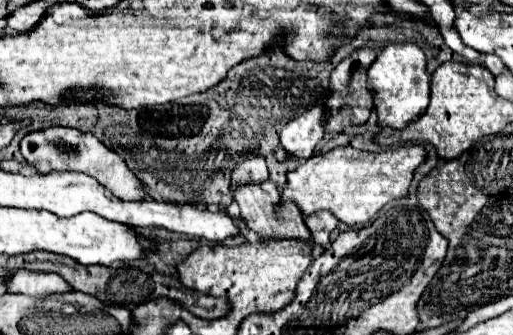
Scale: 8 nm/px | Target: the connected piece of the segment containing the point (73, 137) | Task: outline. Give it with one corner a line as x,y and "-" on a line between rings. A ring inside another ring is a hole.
49,127
39,133
27,133
21,139
21,155
25,161
29,161
39,173
53,173
53,171
77,171
85,173
93,179
97,179
101,185
105,185
109,191
113,191
121,199
137,199
137,197
147,197
143,189
139,187
141,181
129,173
129,167
117,153
105,149
97,137
91,133
81,133
79,129
69,129
69,127

